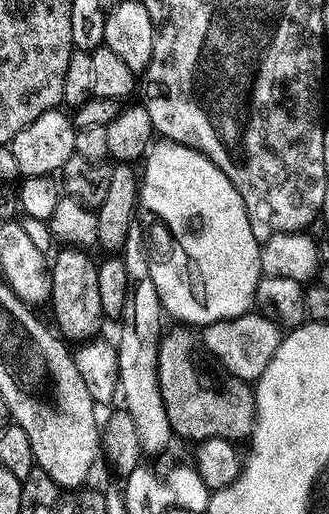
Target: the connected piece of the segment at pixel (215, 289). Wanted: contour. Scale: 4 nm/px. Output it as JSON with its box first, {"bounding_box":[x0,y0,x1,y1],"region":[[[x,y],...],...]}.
{"bounding_box":[139,140,263,327],"region":[[[158,140],[145,154],[144,165],[145,170],[142,168],[139,173],[139,221],[143,226],[144,240],[147,242],[151,279],[154,280],[155,290],[158,291],[162,310],[177,320],[174,322],[184,323],[189,327],[204,327],[216,321],[230,321],[233,317],[241,317],[250,312],[257,300],[257,285],[263,276],[261,242],[255,239],[255,231],[251,231],[251,223],[247,219],[247,207],[243,207],[243,199],[239,191],[235,191],[231,179],[227,179],[227,175],[223,175],[223,171],[219,171],[219,167],[215,167],[215,163],[211,163],[211,159],[204,157],[199,150],[192,149],[190,145],[181,145],[177,141]]]}

